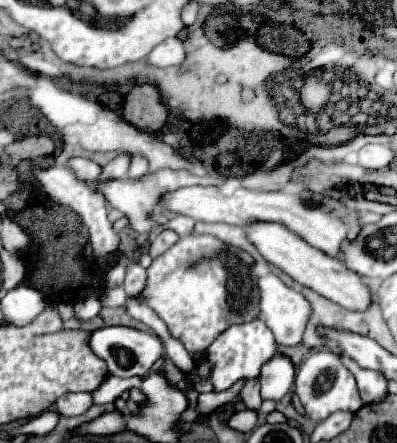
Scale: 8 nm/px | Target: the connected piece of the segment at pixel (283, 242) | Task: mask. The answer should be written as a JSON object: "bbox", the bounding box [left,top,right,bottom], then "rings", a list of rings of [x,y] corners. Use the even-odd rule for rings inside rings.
{"bbox":[248,223,374,311],"rings":[[[252,223],[248,239],[256,245],[256,249],[262,253],[262,257],[266,261],[276,265],[280,271],[288,273],[294,281],[302,283],[304,287],[314,289],[322,297],[326,297],[346,309],[352,309],[352,311],[364,311],[364,309],[368,309],[368,305],[372,305],[372,299],[374,299],[372,289],[362,281],[362,277],[358,273],[352,273],[340,259],[332,259],[326,253],[322,253],[320,249],[308,245],[302,237],[288,231],[284,225]]]}

